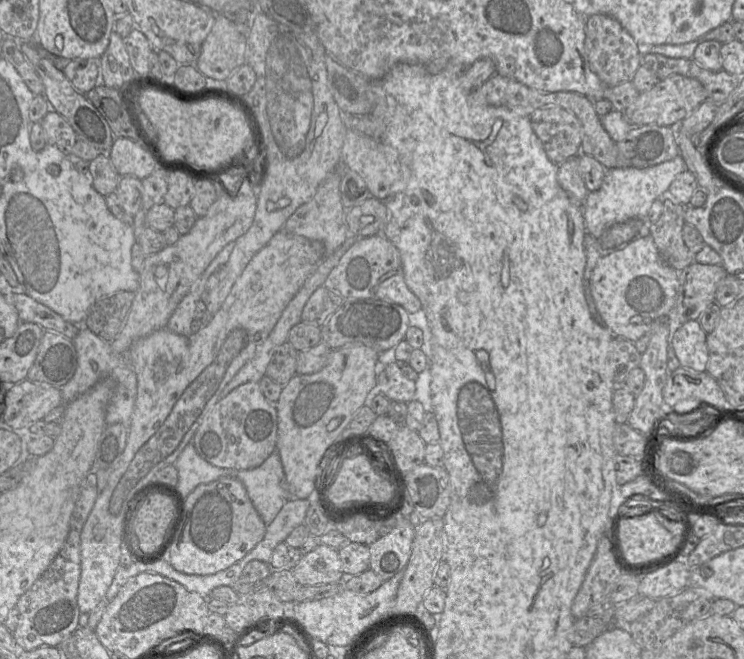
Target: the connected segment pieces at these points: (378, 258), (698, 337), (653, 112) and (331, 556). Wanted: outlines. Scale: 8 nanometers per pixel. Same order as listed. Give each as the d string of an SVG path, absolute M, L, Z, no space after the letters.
M383 235L359 238L342 256L323 286L336 291L344 300L393 302L402 306L410 314L422 310L420 300L405 282L398 249Z
M689 320L671 335L671 344L681 367L705 372L709 359L707 333L698 320Z
M674 74L659 81L650 90L641 92L623 115L632 127L649 124L677 127L701 103L708 99L706 89L698 80Z
M325 544L304 555L292 573L299 586L330 584L345 579L338 550Z

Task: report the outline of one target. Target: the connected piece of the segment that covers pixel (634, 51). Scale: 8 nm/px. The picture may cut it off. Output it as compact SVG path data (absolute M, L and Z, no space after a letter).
M605 14L585 18L585 52L591 69L606 87L632 81L641 65L642 48L616 19Z

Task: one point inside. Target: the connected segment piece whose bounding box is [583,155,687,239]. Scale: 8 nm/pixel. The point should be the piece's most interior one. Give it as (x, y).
(626, 193)

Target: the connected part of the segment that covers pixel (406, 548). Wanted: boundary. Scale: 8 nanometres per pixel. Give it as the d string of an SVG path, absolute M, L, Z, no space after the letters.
M401 518L395 527L371 545L370 569L383 581L393 578L406 567L412 549L416 528L407 518Z

